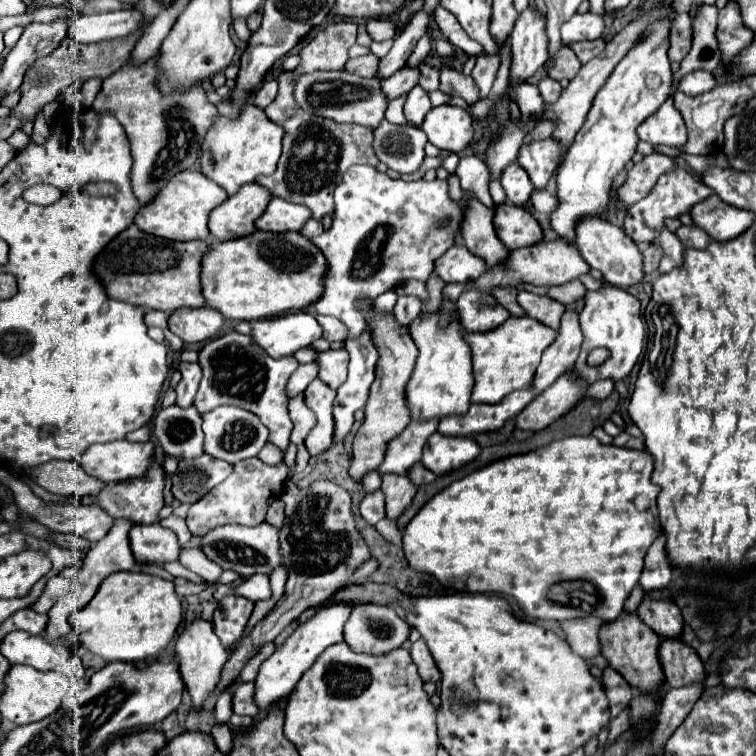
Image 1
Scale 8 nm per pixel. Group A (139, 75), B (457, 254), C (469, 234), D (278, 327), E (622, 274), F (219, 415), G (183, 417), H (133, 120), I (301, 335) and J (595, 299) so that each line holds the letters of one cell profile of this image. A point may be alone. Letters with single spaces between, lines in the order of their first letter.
A H
B
C
D I
E
F
G
J

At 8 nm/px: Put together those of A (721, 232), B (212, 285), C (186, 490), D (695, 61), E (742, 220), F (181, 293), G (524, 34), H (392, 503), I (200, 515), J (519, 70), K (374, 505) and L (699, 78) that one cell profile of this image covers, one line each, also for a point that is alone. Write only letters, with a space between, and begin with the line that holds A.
A E
B
C
D
F
G J
H
I
K
L

